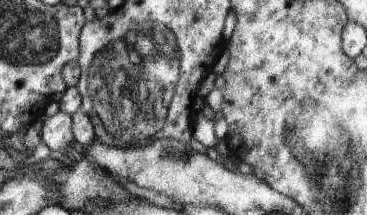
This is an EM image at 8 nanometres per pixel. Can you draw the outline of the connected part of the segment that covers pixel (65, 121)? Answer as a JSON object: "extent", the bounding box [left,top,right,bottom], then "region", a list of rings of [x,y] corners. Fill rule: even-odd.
{"extent":[40,111,75,154],"region":[[[58,111],[53,116],[46,118],[40,130],[40,136],[48,148],[64,154],[66,148],[72,148],[72,140],[75,139],[71,115]]]}

